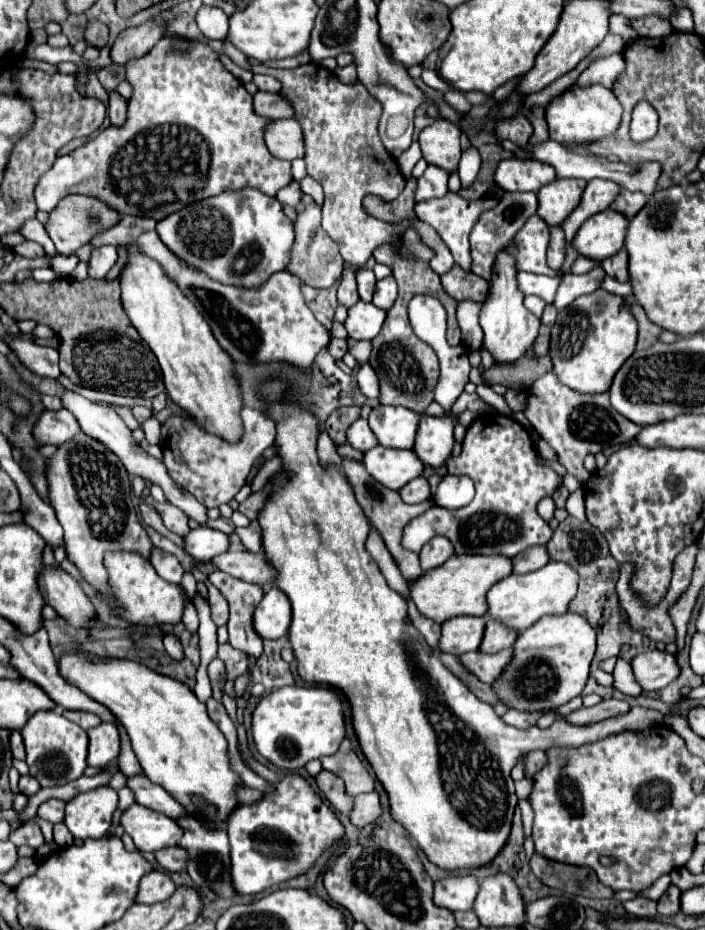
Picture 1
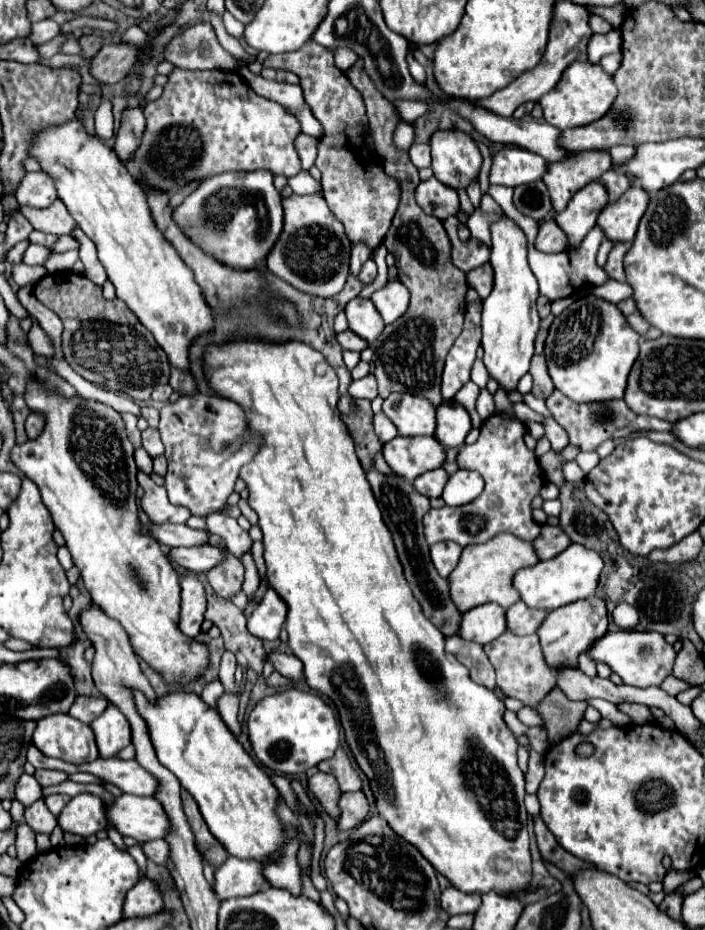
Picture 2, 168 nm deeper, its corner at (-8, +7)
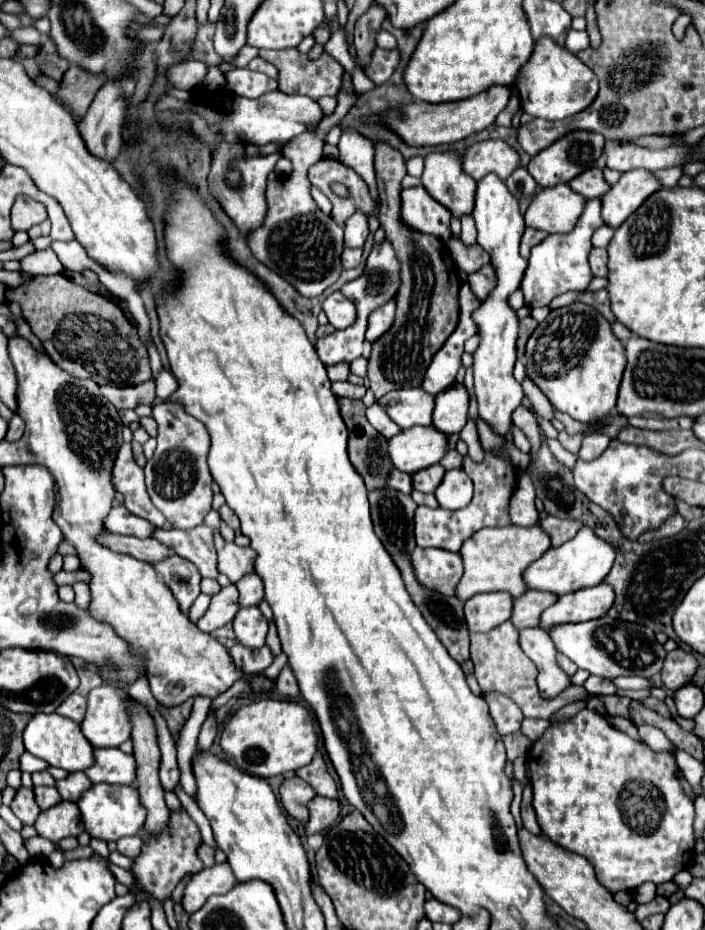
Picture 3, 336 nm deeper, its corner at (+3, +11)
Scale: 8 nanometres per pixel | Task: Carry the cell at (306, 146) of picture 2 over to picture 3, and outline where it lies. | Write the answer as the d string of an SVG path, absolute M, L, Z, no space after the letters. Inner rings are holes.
M302 132L298 136L294 136L286 146L284 146L284 156L288 156L288 160L292 163L292 174L288 178L278 178L276 182L268 182L268 190L266 190L266 198L268 198L268 214L266 220L260 228L256 228L254 232L248 234L248 246L254 254L256 260L260 260L262 264L266 264L270 270L274 270L278 276L282 276L284 280L288 280L302 296L306 298L314 298L320 296L328 286L332 286L342 272L342 226L338 226L332 216L326 216L322 210L318 210L316 202L312 200L312 196L308 194L310 184L306 178L306 172L316 160L322 158L322 148L324 142L318 138L310 138L308 140L308 132Z

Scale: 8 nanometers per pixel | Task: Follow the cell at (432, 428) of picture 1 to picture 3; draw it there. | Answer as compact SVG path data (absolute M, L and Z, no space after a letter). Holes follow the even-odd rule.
M454 384L436 396L432 426L450 436L464 428L468 414L468 392L462 384Z

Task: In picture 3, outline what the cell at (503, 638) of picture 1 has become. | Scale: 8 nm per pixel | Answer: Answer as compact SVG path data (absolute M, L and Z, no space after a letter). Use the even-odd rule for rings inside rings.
M526 590L520 598L514 598L512 606L512 624L522 630L522 628L534 628L540 622L540 614L552 606L558 600L558 596L552 596L550 592L532 592Z

